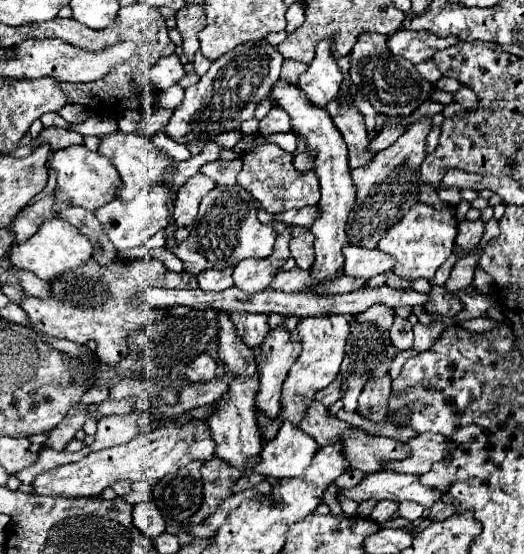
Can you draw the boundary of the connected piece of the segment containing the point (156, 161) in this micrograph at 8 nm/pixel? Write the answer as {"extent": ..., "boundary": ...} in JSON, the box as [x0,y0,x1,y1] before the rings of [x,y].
{"extent":[98,132,224,248],"boundary":[[[124,132],[108,134],[106,138],[102,138],[102,144],[100,144],[100,148],[98,148],[98,152],[100,152],[102,156],[106,156],[106,158],[116,166],[122,182],[126,182],[126,180],[138,180],[138,184],[140,184],[140,182],[142,182],[142,184],[144,184],[144,182],[152,182],[152,184],[166,182],[166,184],[170,186],[170,202],[168,202],[168,220],[170,220],[170,224],[168,224],[168,228],[166,228],[166,248],[178,244],[178,240],[176,240],[176,236],[174,236],[174,234],[176,234],[176,222],[174,222],[174,218],[172,218],[172,214],[174,214],[174,198],[176,198],[178,188],[180,188],[190,176],[194,176],[194,174],[200,170],[202,164],[212,162],[212,160],[218,160],[220,154],[222,154],[222,150],[224,150],[222,144],[218,144],[218,142],[208,142],[206,148],[204,148],[198,156],[192,156],[192,158],[188,158],[188,160],[174,160],[174,158],[166,156],[164,150],[160,150],[160,148],[152,142],[152,138],[140,136],[140,134],[124,134]]]}

